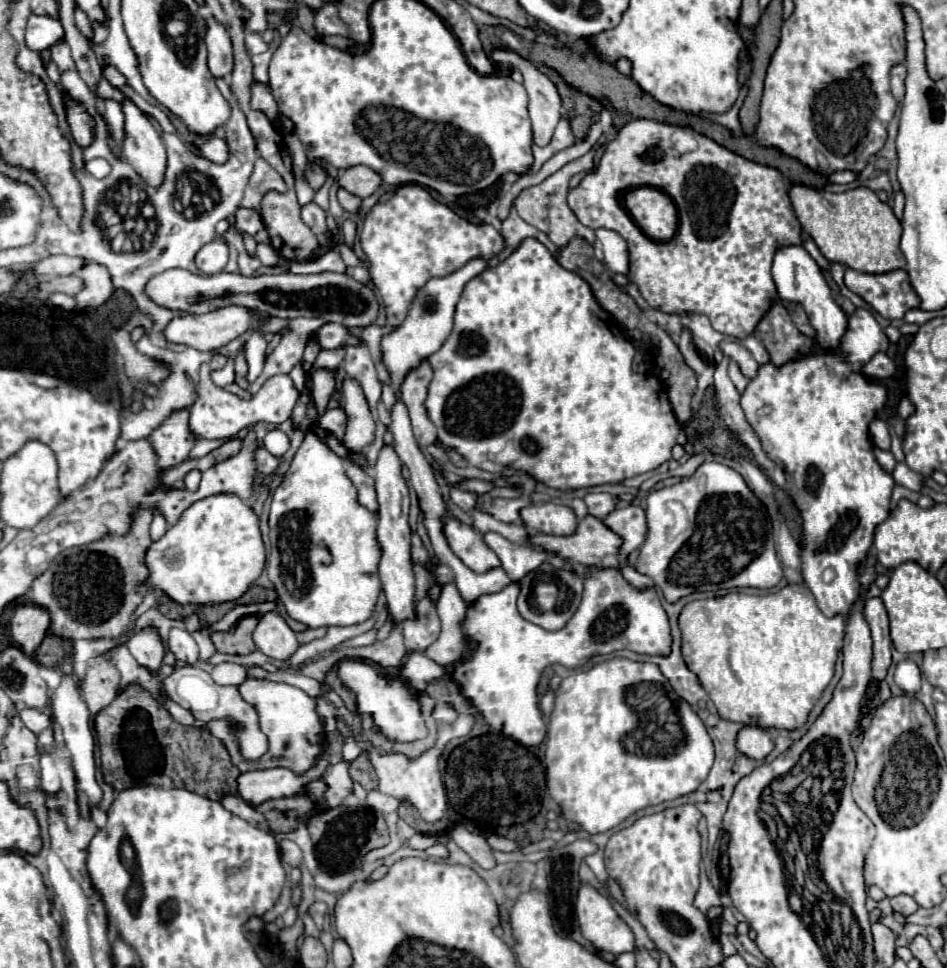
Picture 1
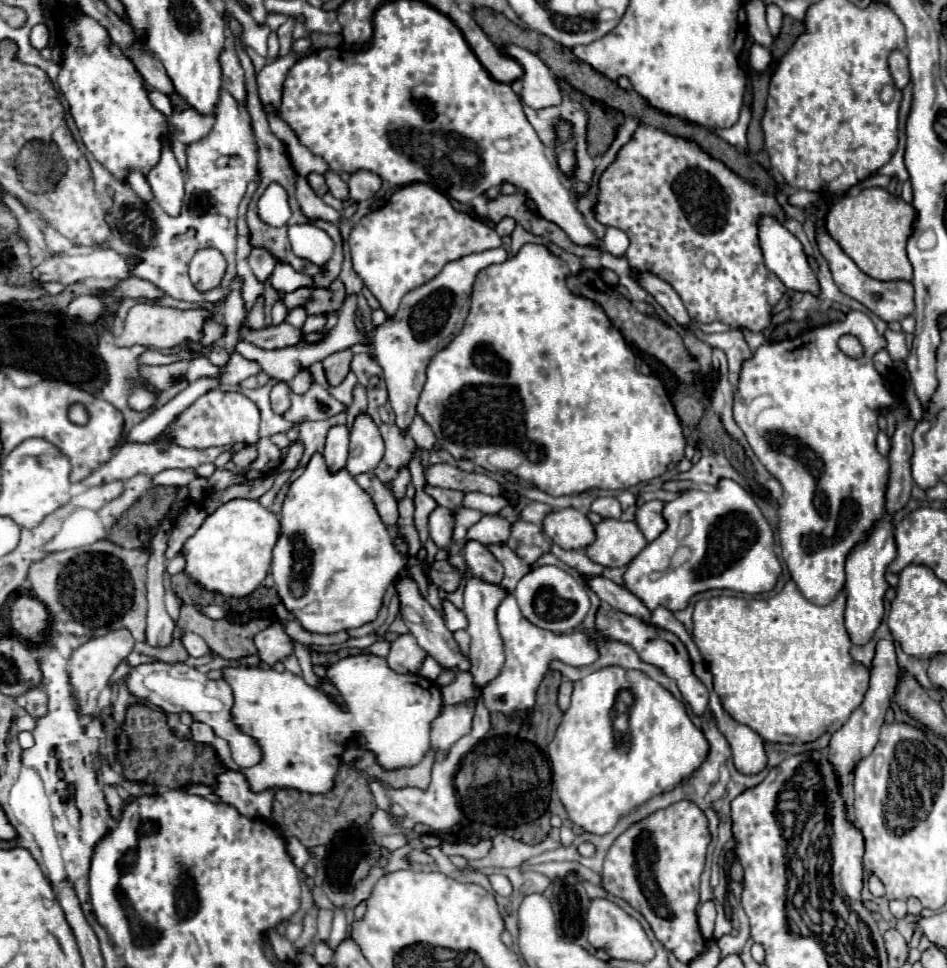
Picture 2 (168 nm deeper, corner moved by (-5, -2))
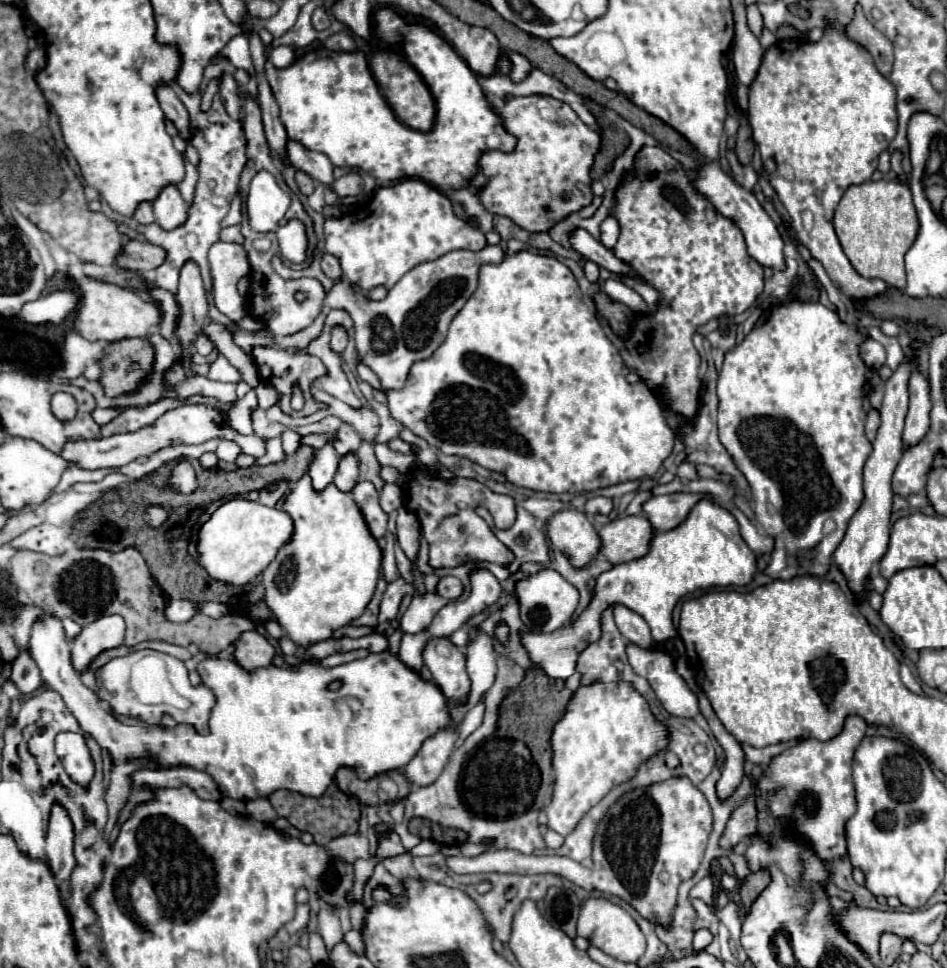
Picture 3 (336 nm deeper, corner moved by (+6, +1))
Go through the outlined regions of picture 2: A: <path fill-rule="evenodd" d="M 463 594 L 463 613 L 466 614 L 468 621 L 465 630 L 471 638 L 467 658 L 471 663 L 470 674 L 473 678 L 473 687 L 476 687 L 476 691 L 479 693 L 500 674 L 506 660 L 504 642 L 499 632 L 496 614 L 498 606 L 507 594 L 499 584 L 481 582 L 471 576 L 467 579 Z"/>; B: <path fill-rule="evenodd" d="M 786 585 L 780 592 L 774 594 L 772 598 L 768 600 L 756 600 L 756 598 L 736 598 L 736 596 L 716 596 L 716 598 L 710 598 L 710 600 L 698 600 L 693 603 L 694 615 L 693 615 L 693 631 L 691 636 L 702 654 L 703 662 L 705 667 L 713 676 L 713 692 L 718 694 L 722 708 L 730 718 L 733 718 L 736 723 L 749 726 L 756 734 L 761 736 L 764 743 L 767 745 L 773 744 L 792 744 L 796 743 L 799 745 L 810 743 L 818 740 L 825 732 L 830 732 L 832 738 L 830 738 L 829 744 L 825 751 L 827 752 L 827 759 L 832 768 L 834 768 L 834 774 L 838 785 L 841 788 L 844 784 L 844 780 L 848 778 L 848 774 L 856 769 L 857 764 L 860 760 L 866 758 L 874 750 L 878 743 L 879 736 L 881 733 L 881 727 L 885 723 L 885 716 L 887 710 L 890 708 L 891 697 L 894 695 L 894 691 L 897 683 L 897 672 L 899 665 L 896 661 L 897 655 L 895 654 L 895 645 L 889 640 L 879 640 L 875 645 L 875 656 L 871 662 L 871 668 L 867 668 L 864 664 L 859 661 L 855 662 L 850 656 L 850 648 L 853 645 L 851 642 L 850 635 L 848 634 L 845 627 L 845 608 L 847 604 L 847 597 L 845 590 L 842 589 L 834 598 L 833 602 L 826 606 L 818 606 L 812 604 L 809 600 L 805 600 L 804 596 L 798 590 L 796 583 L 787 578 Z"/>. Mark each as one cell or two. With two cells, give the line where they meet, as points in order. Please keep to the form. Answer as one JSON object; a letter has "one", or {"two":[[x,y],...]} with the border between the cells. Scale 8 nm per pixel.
{"A":"one","B":{"two":[[870,668],[868,687],[863,700],[849,714],[847,720],[836,731],[831,733]]}}

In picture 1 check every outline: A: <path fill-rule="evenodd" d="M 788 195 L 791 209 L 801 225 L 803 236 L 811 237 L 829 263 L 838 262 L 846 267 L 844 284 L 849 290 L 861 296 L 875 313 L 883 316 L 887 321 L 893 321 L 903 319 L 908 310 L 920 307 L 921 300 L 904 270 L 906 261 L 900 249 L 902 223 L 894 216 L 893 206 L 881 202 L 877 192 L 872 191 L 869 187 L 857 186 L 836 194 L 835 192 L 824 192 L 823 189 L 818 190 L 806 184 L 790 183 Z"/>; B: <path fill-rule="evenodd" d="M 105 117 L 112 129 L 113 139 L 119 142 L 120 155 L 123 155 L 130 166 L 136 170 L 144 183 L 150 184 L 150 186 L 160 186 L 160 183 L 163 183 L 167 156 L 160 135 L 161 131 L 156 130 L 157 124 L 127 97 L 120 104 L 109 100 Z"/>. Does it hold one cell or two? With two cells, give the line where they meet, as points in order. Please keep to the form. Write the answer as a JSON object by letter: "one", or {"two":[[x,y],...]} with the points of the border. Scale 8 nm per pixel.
{"A":{"two":[[846,267],[871,273],[882,273],[897,268],[903,269]]},"B":{"two":[[120,103],[123,114],[123,136],[119,142]]}}

